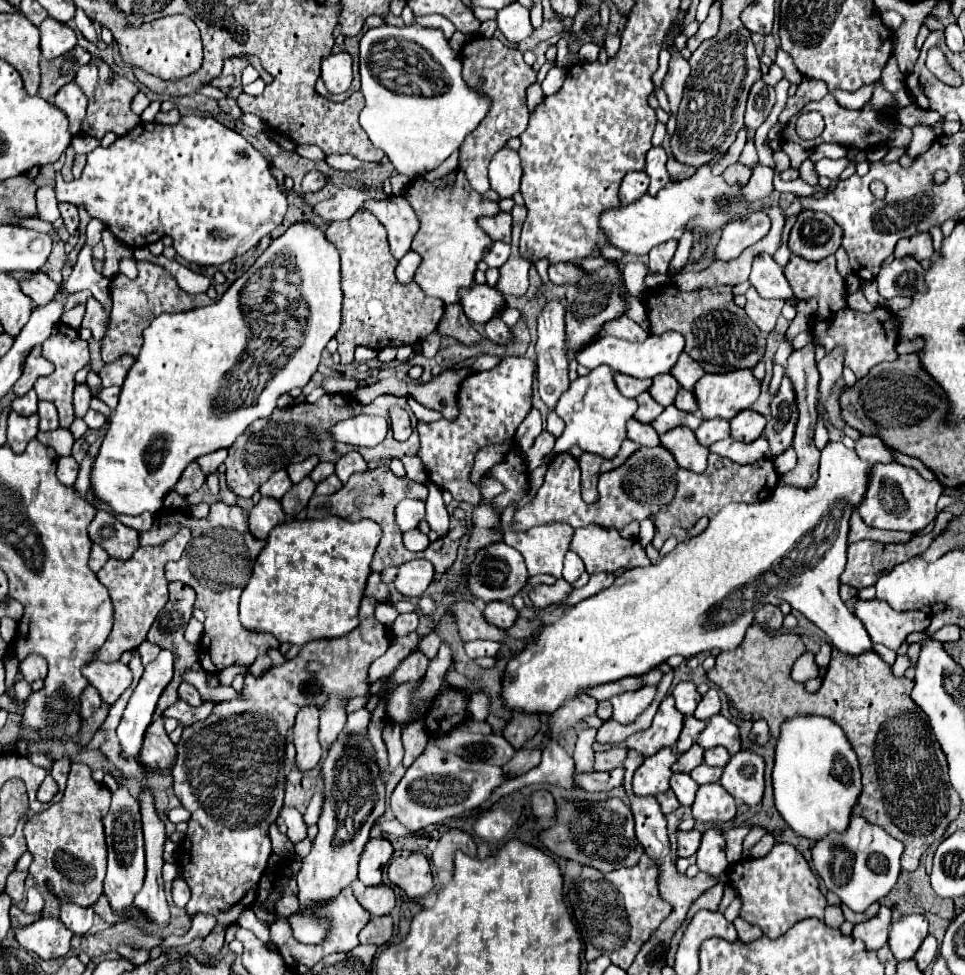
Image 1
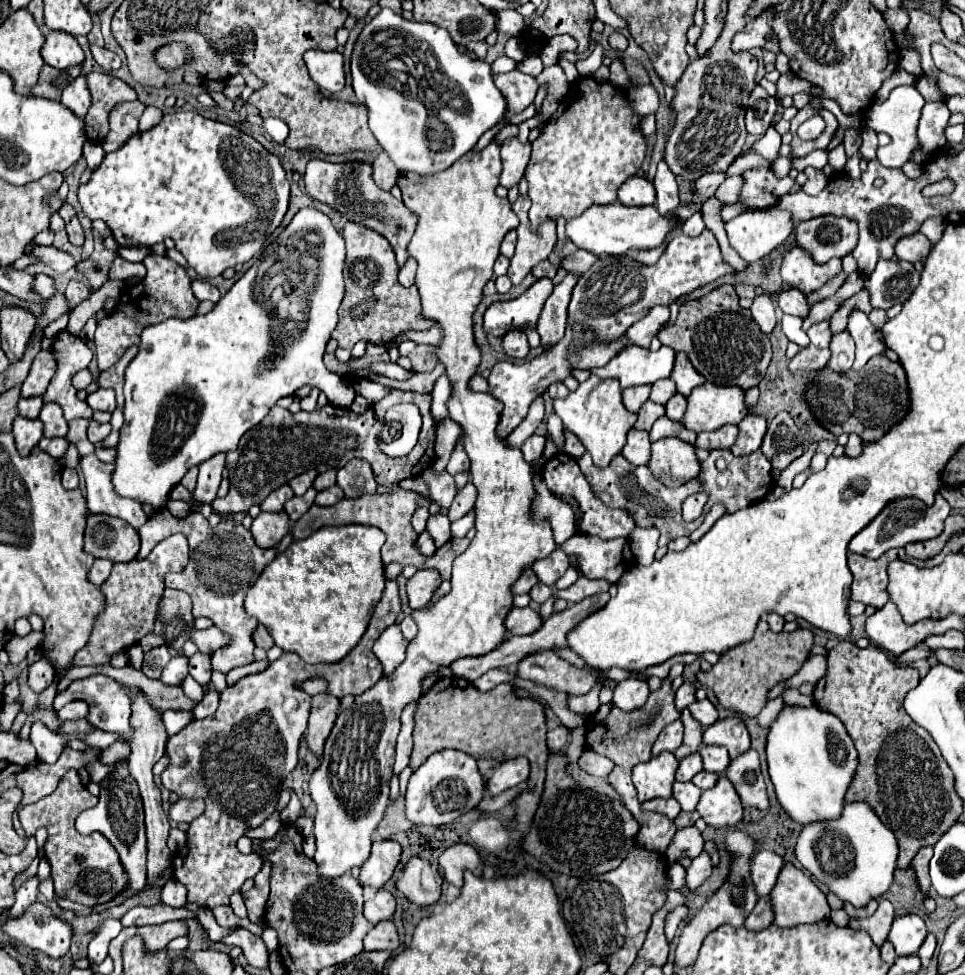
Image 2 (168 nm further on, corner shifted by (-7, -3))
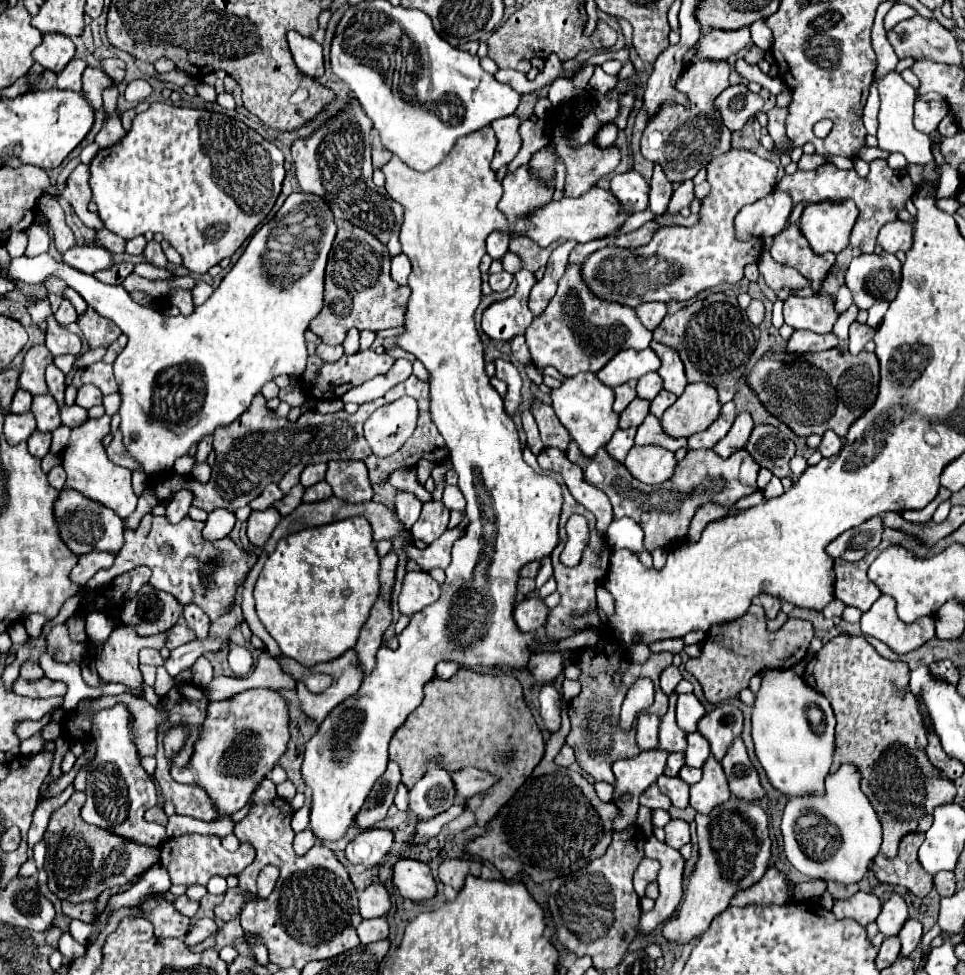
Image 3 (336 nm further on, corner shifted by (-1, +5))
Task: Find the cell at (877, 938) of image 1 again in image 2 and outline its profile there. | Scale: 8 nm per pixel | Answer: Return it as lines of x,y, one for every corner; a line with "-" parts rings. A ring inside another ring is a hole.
882,899
878,903
878,909
872,917
866,917
866,919
858,919
854,925
858,925
860,929
868,931
868,935
872,937
872,941
880,947
886,937
888,937
888,931
890,931
890,925
892,925
892,919
894,919
894,907
890,901

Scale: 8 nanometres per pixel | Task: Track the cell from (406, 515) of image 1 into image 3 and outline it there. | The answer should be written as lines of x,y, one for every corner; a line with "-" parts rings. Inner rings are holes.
398,491
396,501
394,501
394,507
396,507
398,519
406,525
406,529
412,529
412,523
418,521
418,515
420,515
420,511
422,511
420,499
416,499
412,493

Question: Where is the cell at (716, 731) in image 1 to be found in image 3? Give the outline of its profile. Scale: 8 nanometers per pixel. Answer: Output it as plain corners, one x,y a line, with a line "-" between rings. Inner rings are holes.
724,703
698,721
698,731
708,739
712,755
720,761
730,743
742,733
742,711
730,703

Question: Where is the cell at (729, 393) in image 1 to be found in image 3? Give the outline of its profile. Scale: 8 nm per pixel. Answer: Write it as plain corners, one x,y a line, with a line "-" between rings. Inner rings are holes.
690,383
678,401
664,411
660,423
672,437
690,437
708,429
718,419
720,409
718,389
708,383

